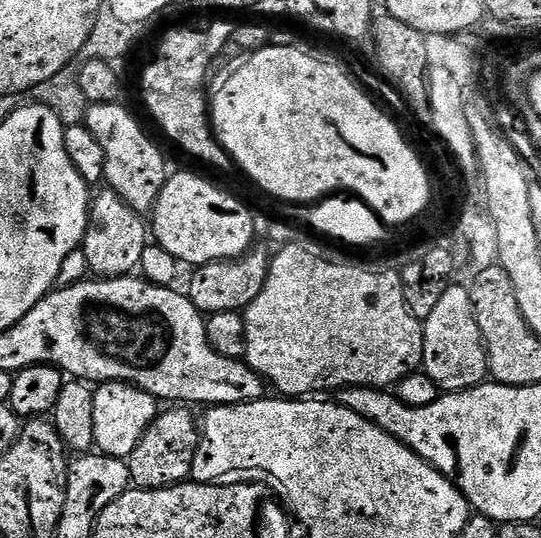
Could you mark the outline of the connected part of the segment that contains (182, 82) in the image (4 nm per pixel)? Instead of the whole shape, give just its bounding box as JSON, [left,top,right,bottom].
[141,21,235,165]

